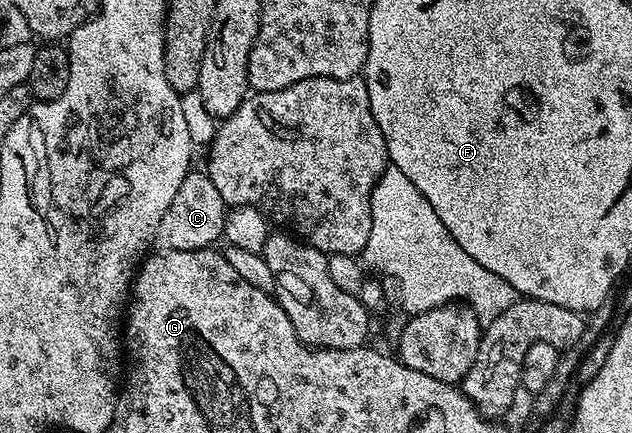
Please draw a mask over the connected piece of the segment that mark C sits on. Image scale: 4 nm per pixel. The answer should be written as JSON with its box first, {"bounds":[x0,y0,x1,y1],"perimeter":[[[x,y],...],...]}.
{"bounds":[153,168,228,252],"perimeter":[[[191,168],[184,175],[184,180],[180,188],[176,191],[176,196],[172,204],[168,207],[168,212],[164,212],[163,219],[160,220],[160,228],[156,228],[156,236],[153,245],[158,250],[171,250],[172,252],[188,252],[189,250],[205,250],[215,245],[214,241],[221,239],[225,232],[225,218],[228,207],[224,196],[220,196],[216,184],[212,184],[209,173],[205,169]]]}

